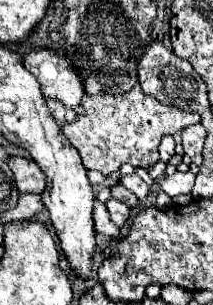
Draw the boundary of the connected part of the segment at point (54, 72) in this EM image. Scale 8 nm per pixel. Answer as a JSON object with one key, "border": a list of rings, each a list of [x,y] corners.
{"border":[[[48,49],[30,51],[24,57],[24,67],[38,79],[42,95],[46,95],[46,99],[58,99],[70,109],[76,109],[80,105],[84,87],[64,55]]]}

